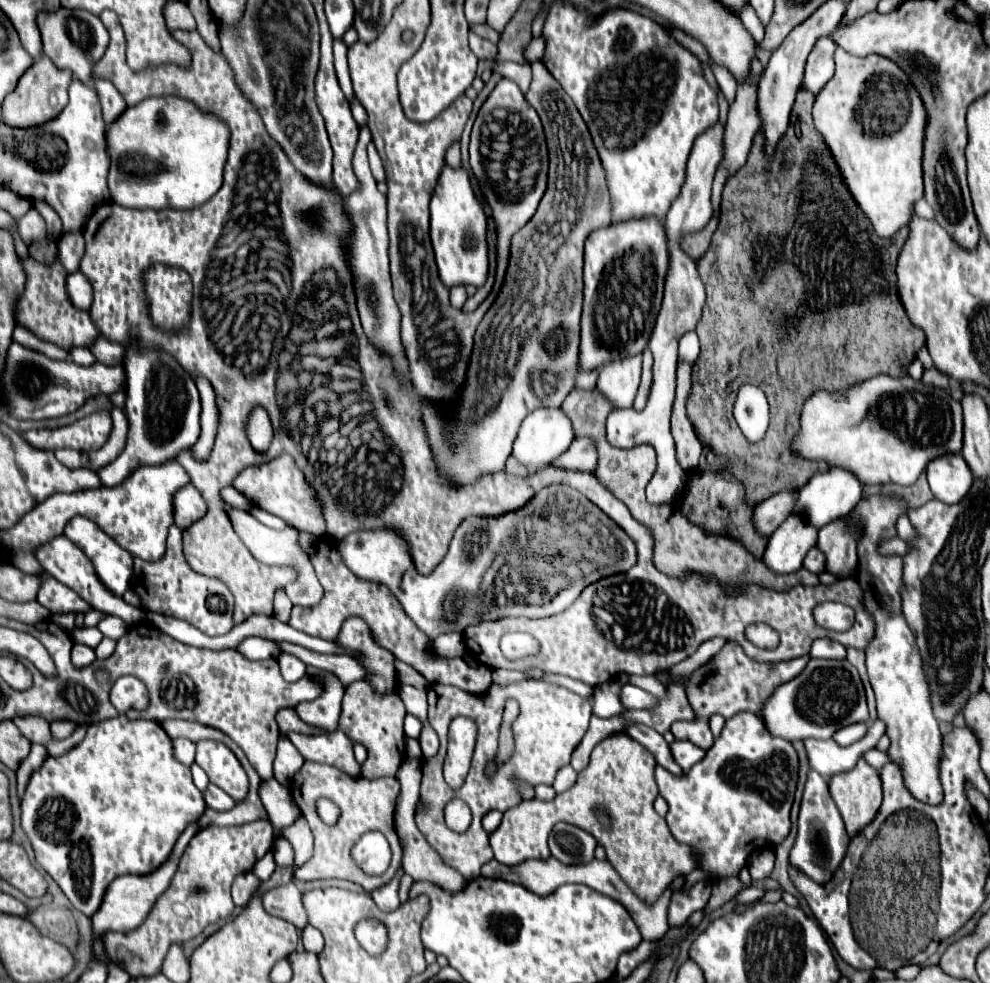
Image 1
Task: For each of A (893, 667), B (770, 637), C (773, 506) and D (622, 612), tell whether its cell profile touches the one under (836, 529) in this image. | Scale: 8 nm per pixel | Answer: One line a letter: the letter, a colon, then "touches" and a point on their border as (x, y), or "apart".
A: touches (856, 544)
B: apart
C: apart
D: touches (845, 579)

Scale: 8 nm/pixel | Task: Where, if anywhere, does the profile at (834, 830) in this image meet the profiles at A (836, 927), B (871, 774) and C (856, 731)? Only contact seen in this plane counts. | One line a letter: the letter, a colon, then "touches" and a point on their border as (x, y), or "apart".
A: touches (811, 877)
B: touches (838, 811)
C: apart

